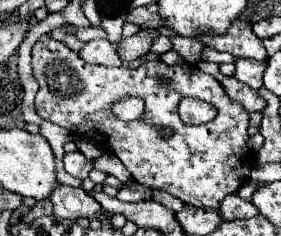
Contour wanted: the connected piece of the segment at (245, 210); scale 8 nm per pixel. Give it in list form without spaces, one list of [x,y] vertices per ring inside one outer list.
[[[237,194],[227,196],[221,206],[219,206],[219,214],[225,220],[237,220],[237,218],[251,218],[255,214],[259,214],[259,210],[253,206],[253,202],[241,200]]]

